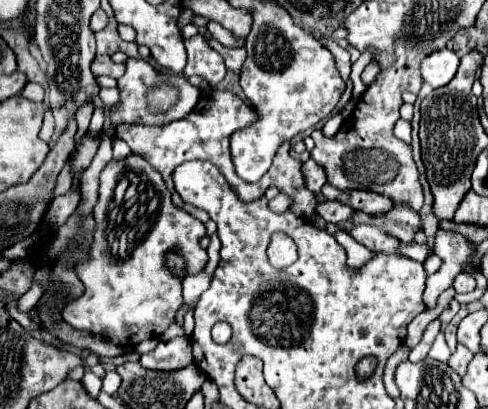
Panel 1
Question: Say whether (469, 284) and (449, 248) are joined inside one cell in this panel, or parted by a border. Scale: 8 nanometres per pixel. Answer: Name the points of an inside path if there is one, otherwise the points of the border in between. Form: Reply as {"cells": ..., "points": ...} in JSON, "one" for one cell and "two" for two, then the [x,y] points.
{"cells":"two","points":[[452,287],[452,281],[455,279],[455,276],[457,276],[457,274],[460,274],[461,272],[464,272],[467,269]]}

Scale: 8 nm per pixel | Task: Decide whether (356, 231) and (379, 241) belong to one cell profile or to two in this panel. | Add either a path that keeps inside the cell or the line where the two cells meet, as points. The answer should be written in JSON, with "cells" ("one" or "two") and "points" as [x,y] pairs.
{"cells":"one","points":[[379,240]]}

